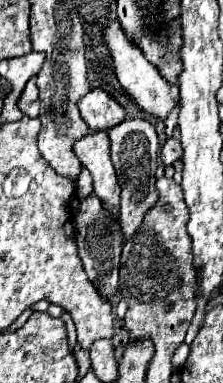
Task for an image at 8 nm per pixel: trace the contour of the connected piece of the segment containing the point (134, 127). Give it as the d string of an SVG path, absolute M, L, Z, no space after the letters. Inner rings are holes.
M133 117L125 119L117 127L109 131L111 139L111 161L117 169L119 185L121 185L121 211L119 211L119 229L123 233L123 239L131 237L137 227L143 223L143 217L147 215L147 209L155 205L159 199L159 193L155 189L155 171L157 171L157 159L159 159L159 137L157 129L151 121Z

